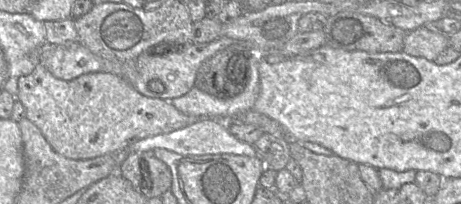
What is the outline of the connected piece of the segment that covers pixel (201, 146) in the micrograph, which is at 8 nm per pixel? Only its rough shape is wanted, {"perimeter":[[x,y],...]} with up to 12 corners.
{"perimeter":[[201,118],[140,139],[129,153],[156,148],[183,155],[257,156],[223,119]]}

